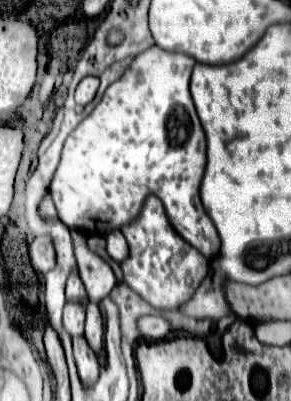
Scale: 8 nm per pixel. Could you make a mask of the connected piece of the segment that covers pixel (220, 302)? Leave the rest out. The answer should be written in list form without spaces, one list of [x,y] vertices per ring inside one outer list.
[[[204,282],[198,292],[180,308],[186,316],[192,318],[212,318],[218,320],[230,314],[228,302],[222,292],[222,282]]]

